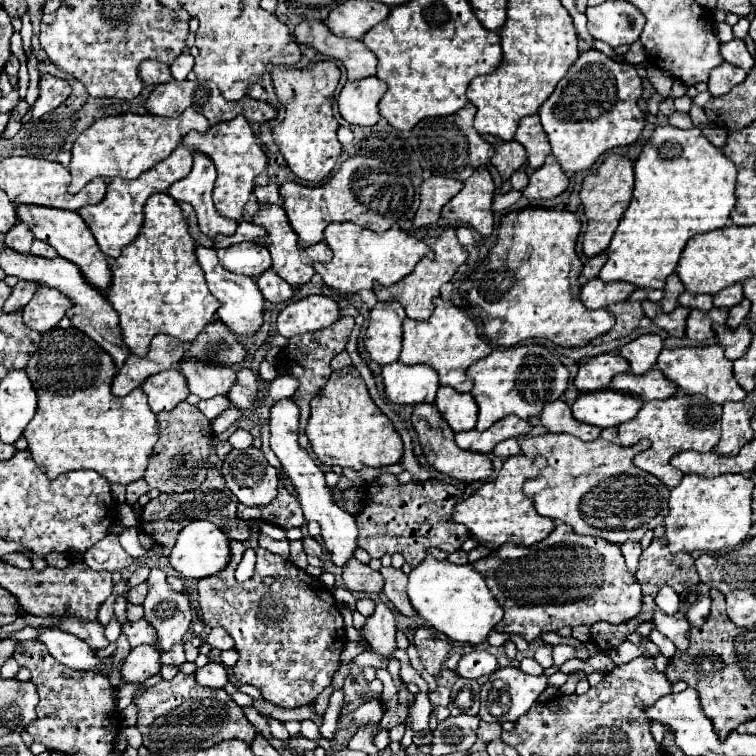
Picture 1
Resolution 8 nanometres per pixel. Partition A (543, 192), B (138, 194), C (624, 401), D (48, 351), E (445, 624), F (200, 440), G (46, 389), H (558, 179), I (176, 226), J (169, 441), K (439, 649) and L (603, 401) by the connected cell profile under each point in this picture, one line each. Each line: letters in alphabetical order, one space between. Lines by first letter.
A H
B
C L
D G
E
F J
I
K

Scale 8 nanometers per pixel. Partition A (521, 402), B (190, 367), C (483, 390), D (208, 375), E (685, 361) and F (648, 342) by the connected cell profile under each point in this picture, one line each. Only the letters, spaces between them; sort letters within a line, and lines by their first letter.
A C
B D
E
F

